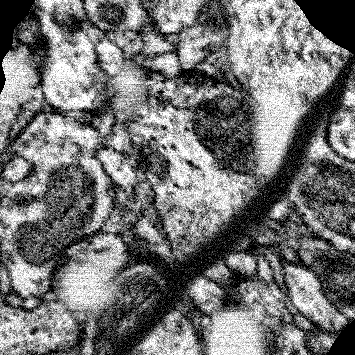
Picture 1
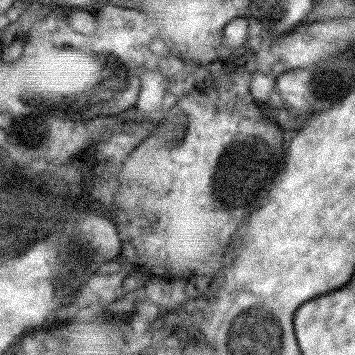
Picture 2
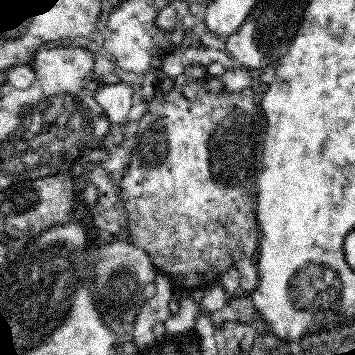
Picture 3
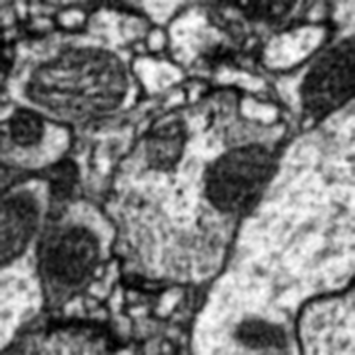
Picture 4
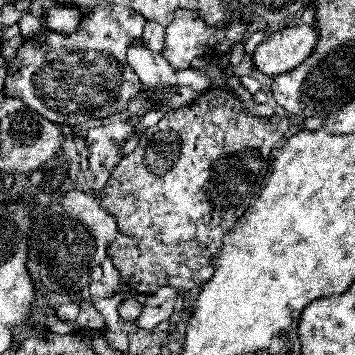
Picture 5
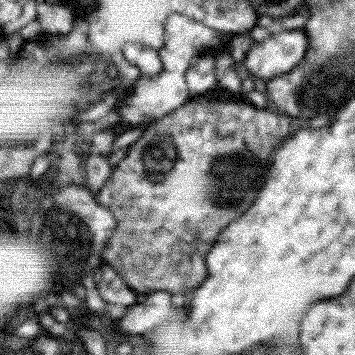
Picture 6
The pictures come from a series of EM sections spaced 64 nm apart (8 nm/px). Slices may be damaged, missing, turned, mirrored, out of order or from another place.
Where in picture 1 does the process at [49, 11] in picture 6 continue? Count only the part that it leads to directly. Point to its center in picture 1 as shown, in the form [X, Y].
[17, 169]

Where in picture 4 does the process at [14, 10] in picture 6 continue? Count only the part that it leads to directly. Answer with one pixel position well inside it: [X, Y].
[8, 16]

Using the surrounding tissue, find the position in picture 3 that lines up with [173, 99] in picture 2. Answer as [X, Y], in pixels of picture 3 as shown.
[140, 108]

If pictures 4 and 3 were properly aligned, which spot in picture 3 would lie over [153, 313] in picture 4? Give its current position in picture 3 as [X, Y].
[213, 311]

